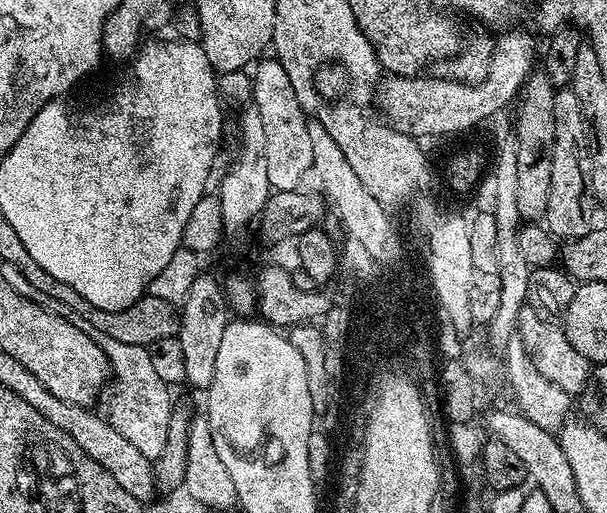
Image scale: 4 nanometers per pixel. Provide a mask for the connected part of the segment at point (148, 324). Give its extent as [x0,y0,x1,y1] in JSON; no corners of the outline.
[34,274,180,348]

